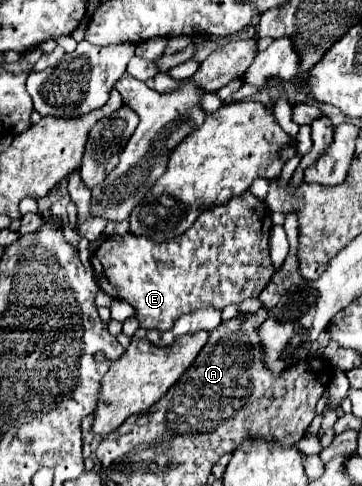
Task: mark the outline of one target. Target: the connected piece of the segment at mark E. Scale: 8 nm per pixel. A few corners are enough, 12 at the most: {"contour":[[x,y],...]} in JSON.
{"contour":[[250,191],[164,243],[104,239],[92,267],[140,327],[222,311],[274,273]]}

